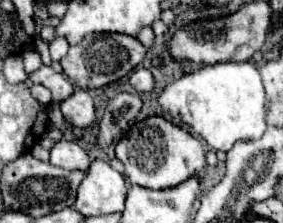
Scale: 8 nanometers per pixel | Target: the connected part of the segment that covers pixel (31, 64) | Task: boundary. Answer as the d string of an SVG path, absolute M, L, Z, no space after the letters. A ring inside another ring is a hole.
M36 51L24 53L24 69L26 69L28 75L34 73L36 69L40 69L40 67L42 67L42 61L40 61L40 55Z

